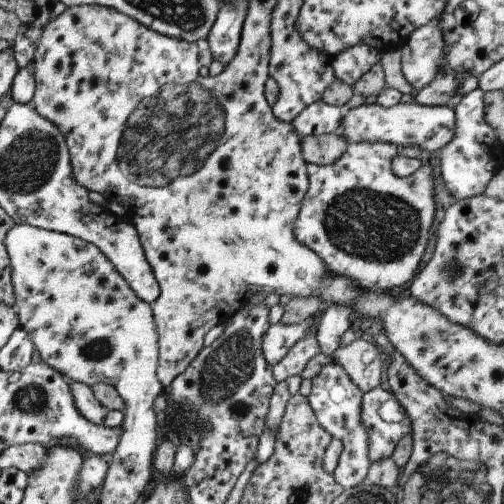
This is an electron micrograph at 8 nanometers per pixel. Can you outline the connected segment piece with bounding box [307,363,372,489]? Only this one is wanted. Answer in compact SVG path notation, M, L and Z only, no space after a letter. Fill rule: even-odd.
M338 363L326 364L312 379L312 389L310 396L307 397L310 406L320 426L327 430L334 438L342 441L343 451L341 452L338 464L333 472L335 480L344 489L349 489L362 484L367 478L368 471L371 467L371 461L368 456L368 434L366 428L362 426L362 395L363 392L352 382L349 374L344 367Z

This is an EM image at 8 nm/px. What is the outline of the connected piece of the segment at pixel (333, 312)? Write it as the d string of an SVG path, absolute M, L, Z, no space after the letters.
M330 304L323 308L318 326L318 344L324 354L333 356L336 352L342 334L350 328L350 314L353 312L352 306L342 304Z

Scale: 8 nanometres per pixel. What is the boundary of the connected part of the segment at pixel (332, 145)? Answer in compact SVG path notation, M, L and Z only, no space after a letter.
M339 131L330 134L310 134L302 137L302 156L307 164L326 166L336 162L344 154L348 146L346 138Z

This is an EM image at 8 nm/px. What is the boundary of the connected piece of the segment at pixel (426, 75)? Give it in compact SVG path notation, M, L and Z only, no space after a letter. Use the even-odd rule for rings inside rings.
M437 20L414 30L401 48L401 70L414 93L422 90L438 76L438 66L442 66L446 40Z

